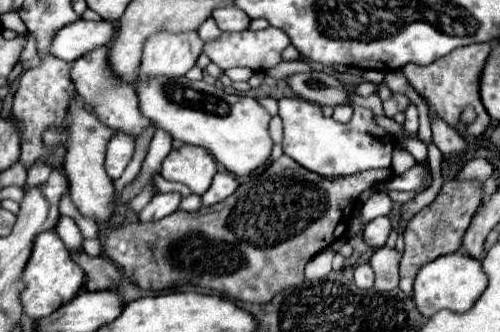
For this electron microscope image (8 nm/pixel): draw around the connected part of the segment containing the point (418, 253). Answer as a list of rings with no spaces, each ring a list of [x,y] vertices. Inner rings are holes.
[[[450,179],[442,191],[438,193],[438,197],[434,199],[432,205],[424,207],[422,211],[418,211],[406,225],[404,229],[404,255],[400,261],[400,289],[406,291],[406,295],[412,297],[412,285],[416,279],[416,273],[420,271],[420,267],[424,263],[434,261],[440,255],[448,255],[454,253],[462,247],[462,237],[470,225],[472,215],[476,213],[476,209],[482,203],[482,191],[480,191],[480,183],[476,181],[456,181]]]

